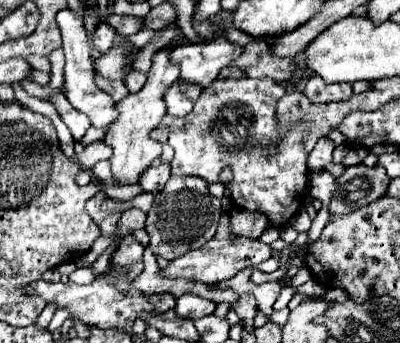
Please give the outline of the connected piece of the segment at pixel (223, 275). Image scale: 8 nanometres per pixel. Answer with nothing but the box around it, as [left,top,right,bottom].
[161,212,271,284]

